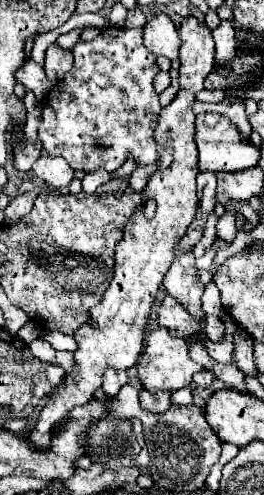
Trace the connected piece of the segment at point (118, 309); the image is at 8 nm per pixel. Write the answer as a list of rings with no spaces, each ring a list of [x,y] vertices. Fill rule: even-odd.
[[[194,16],[184,18],[180,26],[180,90],[176,98],[166,108],[162,108],[154,130],[156,144],[172,150],[174,160],[170,168],[150,176],[148,184],[142,190],[142,204],[124,228],[124,238],[116,246],[114,278],[102,300],[90,310],[90,316],[98,322],[98,328],[82,326],[78,328],[78,332],[74,332],[74,340],[78,342],[78,350],[74,352],[74,368],[70,374],[66,374],[54,396],[50,394],[46,398],[44,408],[38,414],[38,422],[28,434],[30,442],[38,444],[38,448],[46,448],[46,444],[50,444],[54,428],[58,428],[58,422],[66,420],[72,408],[88,404],[94,398],[94,392],[102,386],[102,376],[106,368],[128,370],[136,364],[138,354],[142,352],[150,308],[156,300],[156,292],[160,290],[164,274],[174,262],[174,246],[184,236],[196,216],[198,150],[194,142],[196,114],[192,112],[192,104],[196,102],[196,92],[204,88],[204,80],[212,72],[212,68],[214,40],[210,28],[198,26],[198,20]],[[150,198],[156,202],[156,214],[148,220],[142,212],[146,200]]]

